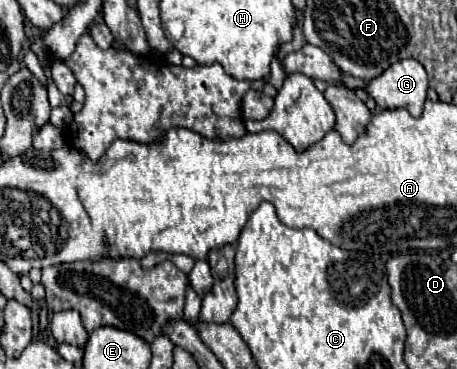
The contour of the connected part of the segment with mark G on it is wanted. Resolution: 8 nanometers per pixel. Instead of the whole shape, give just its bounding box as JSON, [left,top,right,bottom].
[367,58,429,118]

